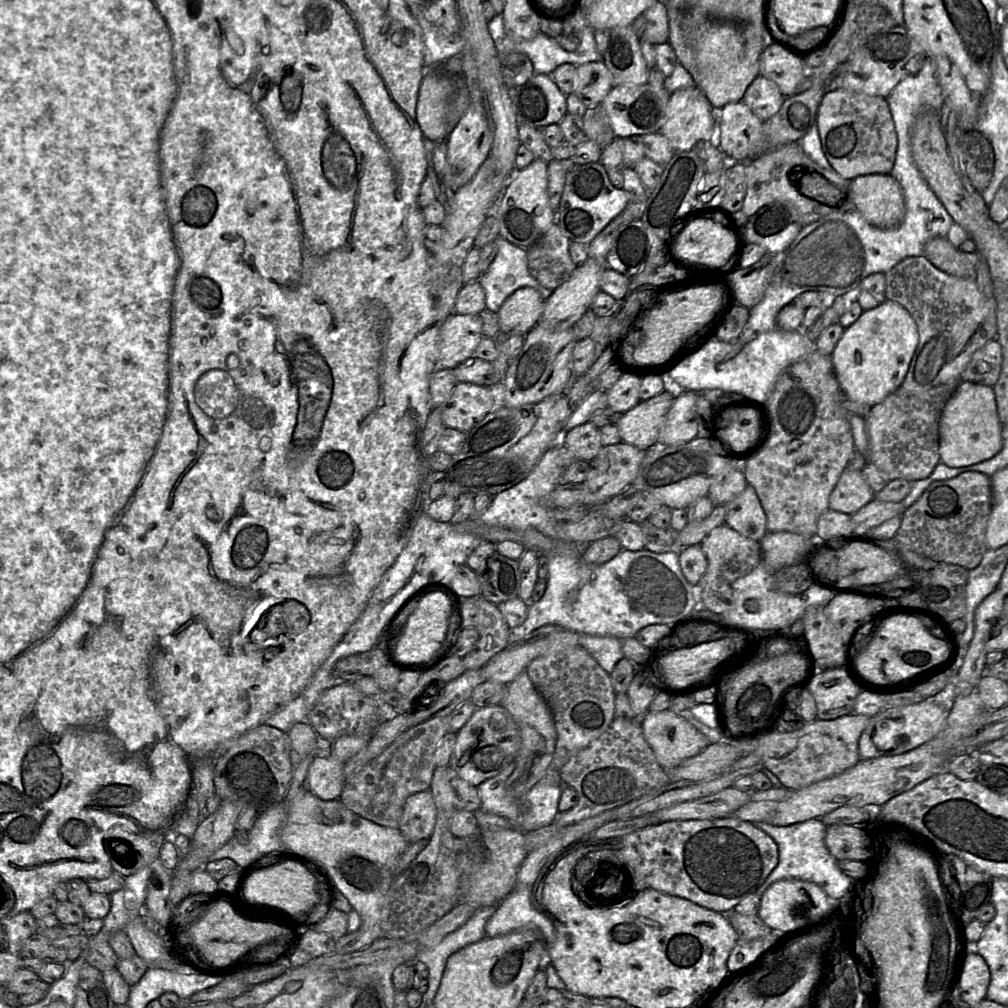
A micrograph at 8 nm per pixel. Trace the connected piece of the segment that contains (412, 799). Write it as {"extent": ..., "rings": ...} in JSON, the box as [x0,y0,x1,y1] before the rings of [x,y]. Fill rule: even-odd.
{"extent":[398,790,437,842],"rings":[[[429,790],[410,795],[404,804],[398,829],[409,842],[429,839],[436,824],[437,808]]]}

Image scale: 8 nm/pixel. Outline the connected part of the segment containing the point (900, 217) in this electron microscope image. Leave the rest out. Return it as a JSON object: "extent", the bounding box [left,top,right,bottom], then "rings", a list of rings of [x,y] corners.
{"extent":[849,174,906,230],"rings":[[[866,174],[849,184],[855,210],[871,225],[892,230],[904,220],[906,207],[901,186],[889,174]]]}

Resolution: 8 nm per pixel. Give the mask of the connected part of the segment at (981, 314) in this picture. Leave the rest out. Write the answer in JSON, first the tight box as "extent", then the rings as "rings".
{"extent":[884,255,997,393],"rings":[[[924,255],[912,256],[902,260],[885,274],[885,279],[886,288],[884,298],[902,305],[915,320],[919,333],[917,348],[912,356],[907,374],[900,388],[908,393],[923,393],[947,382],[957,382],[957,384],[962,382],[962,373],[971,360],[973,353],[997,337],[997,304],[994,296],[991,299],[986,299],[978,290],[975,279],[963,279],[949,275],[936,268]]]}

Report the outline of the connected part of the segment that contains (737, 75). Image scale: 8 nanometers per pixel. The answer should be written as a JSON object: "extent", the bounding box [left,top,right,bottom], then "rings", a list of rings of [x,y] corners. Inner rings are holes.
{"extent":[668,8,768,109],"rings":[[[668,8],[669,40],[678,63],[691,74],[714,109],[742,101],[749,84],[760,75],[760,57],[768,44],[761,28],[718,21],[696,11]]]}

